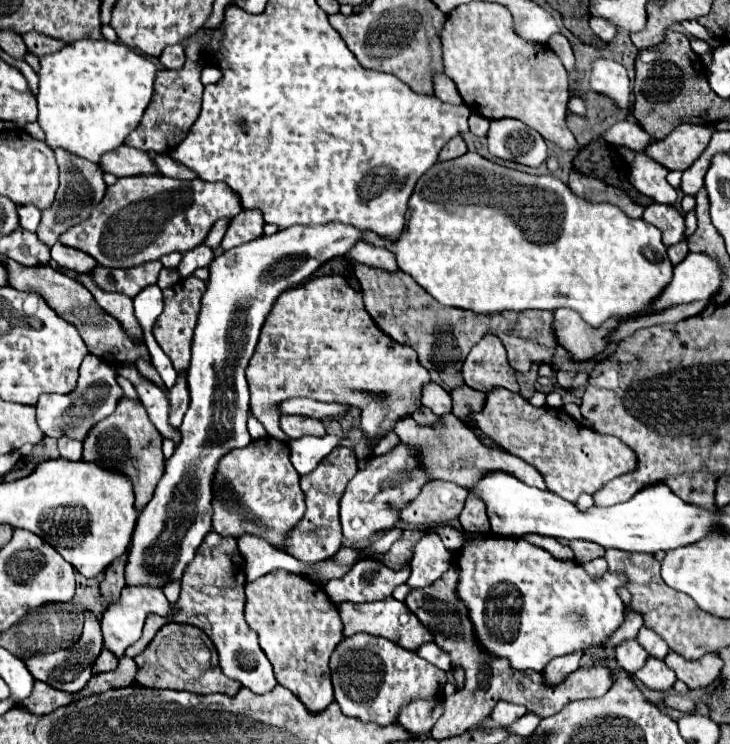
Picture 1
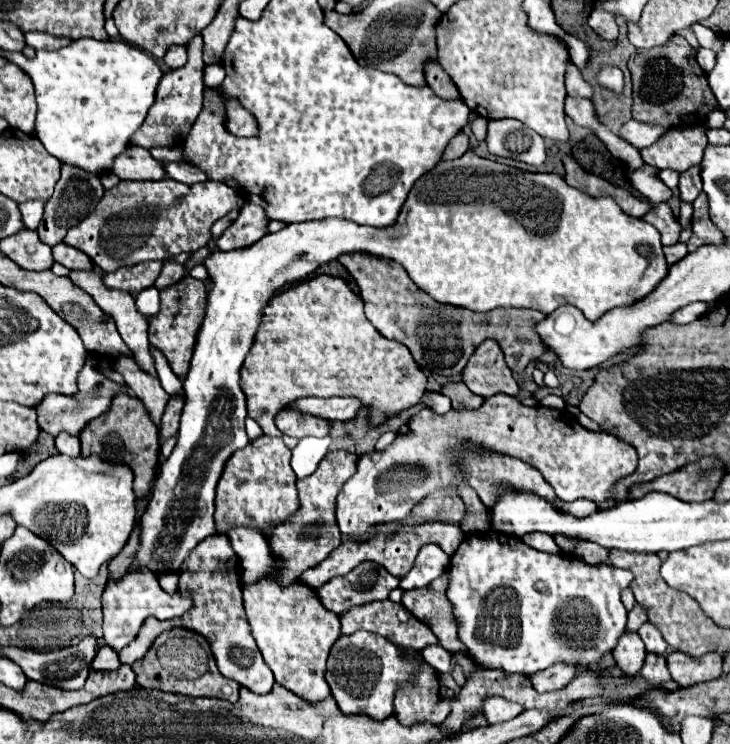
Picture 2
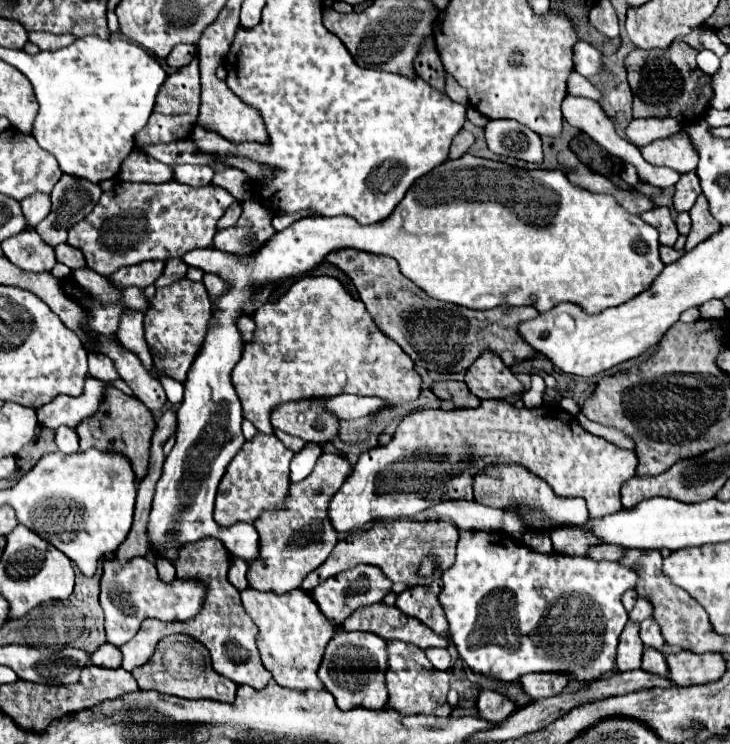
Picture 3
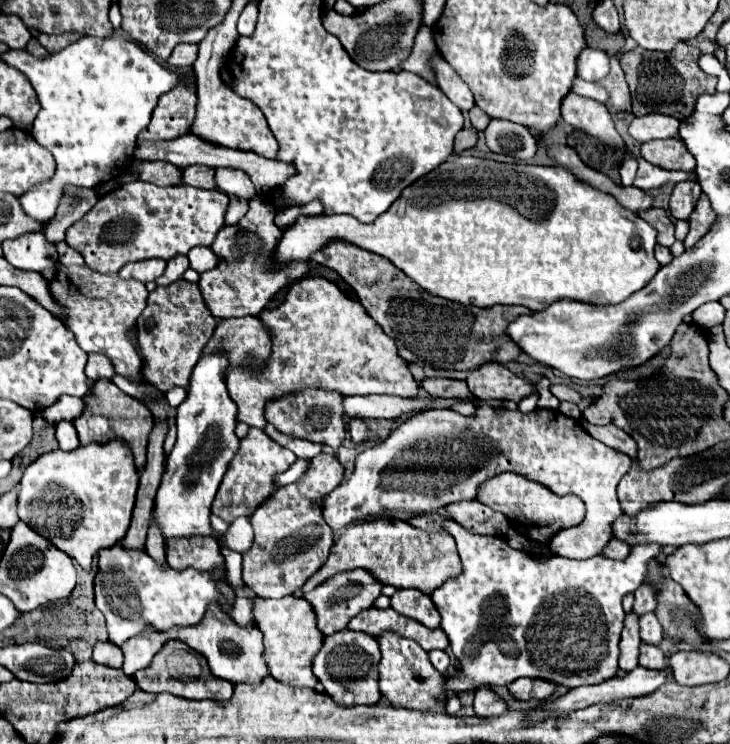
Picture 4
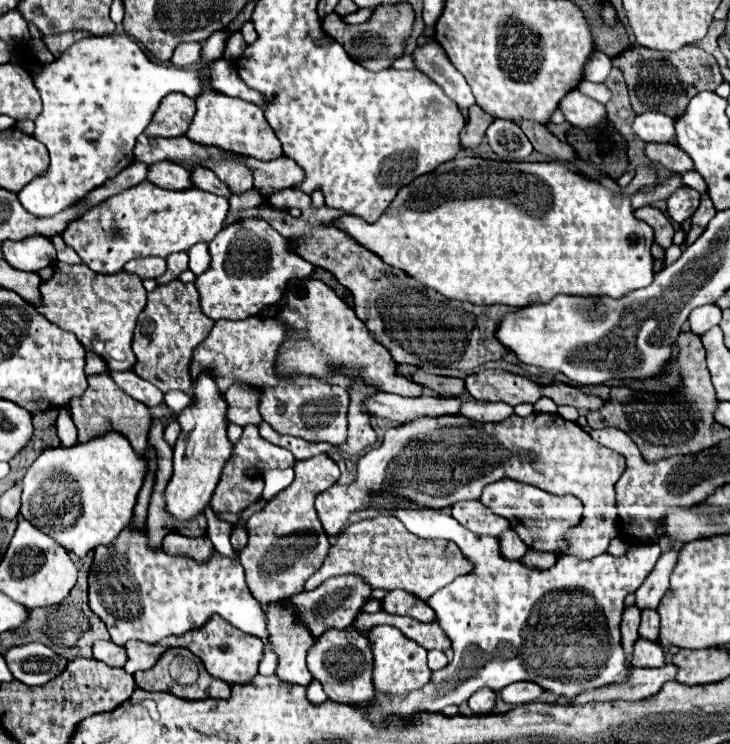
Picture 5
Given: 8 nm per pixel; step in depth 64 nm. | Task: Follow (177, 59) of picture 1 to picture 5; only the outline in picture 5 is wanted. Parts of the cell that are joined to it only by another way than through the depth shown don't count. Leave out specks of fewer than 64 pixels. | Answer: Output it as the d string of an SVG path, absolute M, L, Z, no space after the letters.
M184 42L178 44L172 56L172 64L180 66L180 68L188 68L192 64L196 64L200 60L200 42Z

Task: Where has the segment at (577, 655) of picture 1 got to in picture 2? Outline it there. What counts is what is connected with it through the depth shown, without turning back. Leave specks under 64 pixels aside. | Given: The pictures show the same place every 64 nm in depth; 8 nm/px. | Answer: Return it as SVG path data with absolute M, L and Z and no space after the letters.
M552 664L550 668L542 670L542 672L536 672L530 678L530 684L532 688L536 688L536 692L544 694L544 692L554 692L554 690L560 690L560 688L566 688L568 682L574 678L576 674L576 666L572 664Z

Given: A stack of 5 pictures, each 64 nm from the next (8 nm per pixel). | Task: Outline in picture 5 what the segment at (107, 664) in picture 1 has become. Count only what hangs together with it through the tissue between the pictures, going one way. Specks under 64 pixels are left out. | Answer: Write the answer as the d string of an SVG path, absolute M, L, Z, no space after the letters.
M98 640L94 644L94 658L108 666L120 666L120 668L128 660L124 646L116 646L114 642L102 642L102 640Z

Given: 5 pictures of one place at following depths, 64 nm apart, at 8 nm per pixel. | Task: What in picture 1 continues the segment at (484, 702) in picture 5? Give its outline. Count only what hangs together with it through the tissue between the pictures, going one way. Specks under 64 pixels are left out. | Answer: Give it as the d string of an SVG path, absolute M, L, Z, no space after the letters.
M500 700L496 704L496 708L492 708L492 716L490 720L496 724L496 726L510 726L514 720L518 720L520 716L524 716L528 710L524 706L516 706L516 704L510 704L510 702L504 702Z

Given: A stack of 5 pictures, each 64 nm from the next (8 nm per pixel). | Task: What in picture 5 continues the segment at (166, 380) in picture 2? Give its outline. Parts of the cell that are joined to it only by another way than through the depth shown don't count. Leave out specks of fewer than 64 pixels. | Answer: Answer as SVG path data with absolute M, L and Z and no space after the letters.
M172 390L172 392L168 392L168 394L164 396L164 402L166 402L166 406L168 406L170 410L174 410L174 412L178 414L178 412L182 412L184 408L188 408L188 404L192 404L192 396L188 396L188 394L180 392L180 390Z

